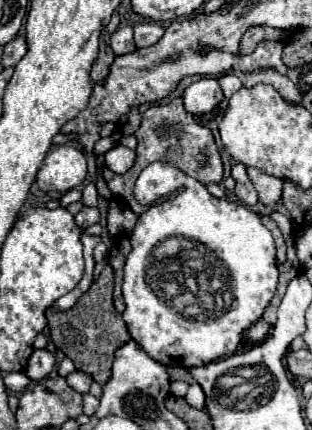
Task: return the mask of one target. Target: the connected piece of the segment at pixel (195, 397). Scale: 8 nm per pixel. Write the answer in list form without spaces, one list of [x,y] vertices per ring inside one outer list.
[[[198,383],[190,385],[190,389],[188,389],[188,393],[186,393],[186,401],[188,401],[192,407],[196,407],[196,409],[204,409],[206,397],[204,397],[204,391],[202,391],[202,387],[200,387]]]

